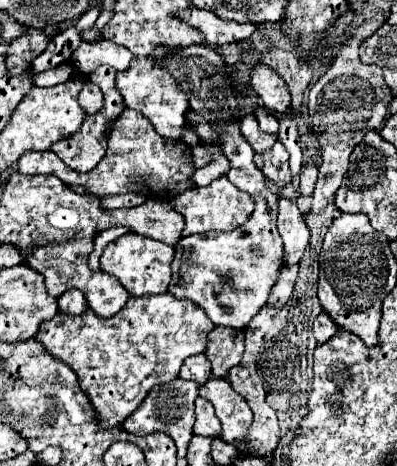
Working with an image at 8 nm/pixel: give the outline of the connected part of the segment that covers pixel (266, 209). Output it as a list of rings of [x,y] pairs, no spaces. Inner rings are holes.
[[[237,100],[237,116],[233,124],[225,128],[225,132],[213,132],[213,128],[209,128],[209,122],[205,122],[191,108],[185,112],[185,118],[189,124],[193,124],[199,142],[221,144],[221,150],[231,162],[227,178],[239,190],[253,194],[255,212],[251,214],[247,224],[231,232],[205,232],[179,240],[175,246],[175,258],[171,264],[173,278],[169,284],[169,292],[173,292],[175,298],[189,298],[195,304],[199,304],[207,312],[207,316],[215,322],[215,326],[231,326],[239,330],[243,330],[249,324],[249,320],[263,308],[265,300],[269,298],[269,290],[277,280],[281,260],[285,256],[283,242],[275,226],[277,194],[265,188],[265,176],[253,164],[255,152],[237,126],[243,116],[241,110],[243,110],[243,100]]]

